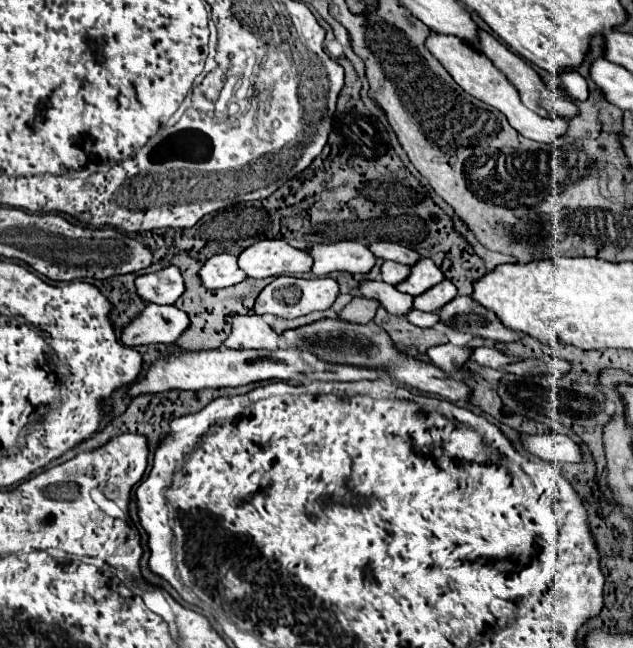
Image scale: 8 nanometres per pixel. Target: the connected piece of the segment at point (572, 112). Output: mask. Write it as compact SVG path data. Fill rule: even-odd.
M479 31L479 49L497 65L497 69L501 69L501 71L509 77L511 83L515 83L515 87L519 89L519 95L521 95L523 103L525 103L531 111L535 111L537 115L541 115L541 117L563 117L563 119L573 119L573 117L579 113L575 101L573 101L569 95L565 95L563 91L551 89L551 87L541 79L541 75L539 75L521 55L513 53L509 47L501 45L495 37L491 37L491 35L485 33L485 31Z

